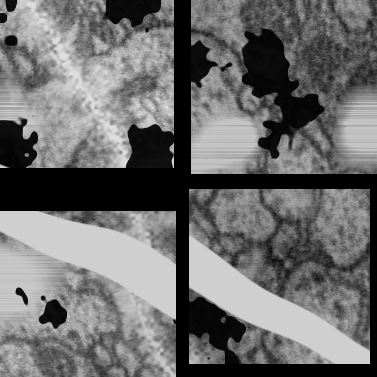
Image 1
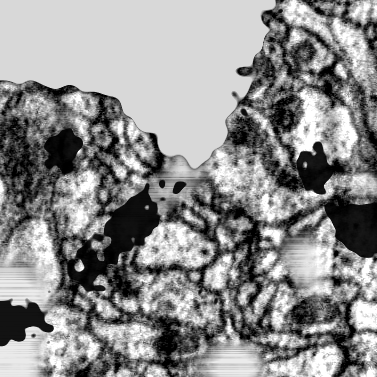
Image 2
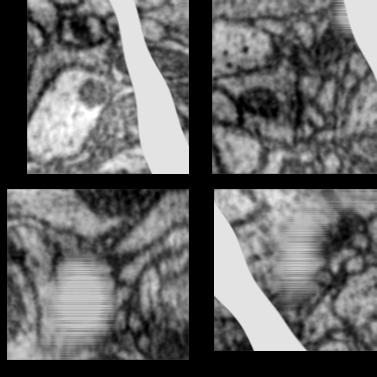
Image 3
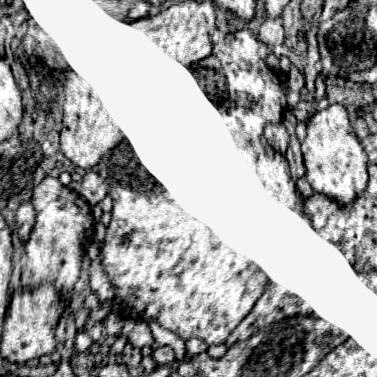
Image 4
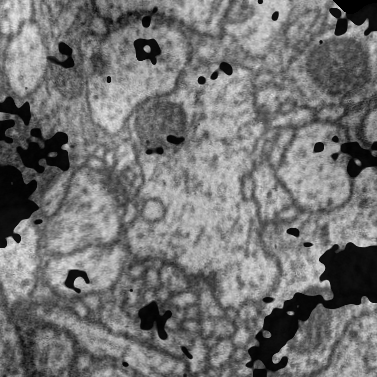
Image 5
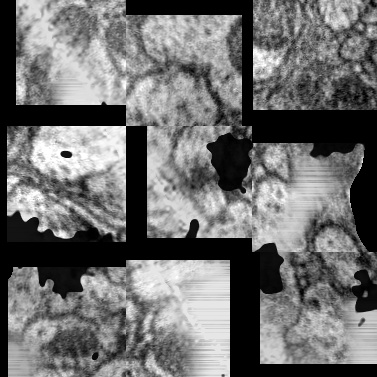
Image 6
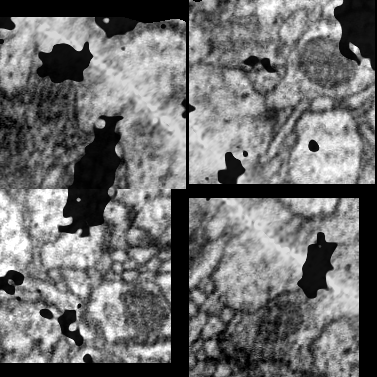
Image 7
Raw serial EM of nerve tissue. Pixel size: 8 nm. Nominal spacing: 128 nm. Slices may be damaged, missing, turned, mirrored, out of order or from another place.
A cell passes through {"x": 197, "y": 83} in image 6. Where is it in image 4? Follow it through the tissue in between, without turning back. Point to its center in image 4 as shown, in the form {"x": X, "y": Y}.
{"x": 185, "y": 261}

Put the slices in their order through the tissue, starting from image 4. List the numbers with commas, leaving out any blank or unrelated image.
4, 5, 7, 1, 6, 2, 3

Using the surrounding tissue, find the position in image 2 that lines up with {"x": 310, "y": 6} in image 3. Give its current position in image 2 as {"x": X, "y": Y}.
{"x": 270, "y": 218}

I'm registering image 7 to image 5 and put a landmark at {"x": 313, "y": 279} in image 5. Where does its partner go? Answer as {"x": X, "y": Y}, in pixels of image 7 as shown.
{"x": 288, "y": 283}

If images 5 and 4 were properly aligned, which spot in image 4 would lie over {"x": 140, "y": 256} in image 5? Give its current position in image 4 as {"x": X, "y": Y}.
{"x": 100, "y": 293}

